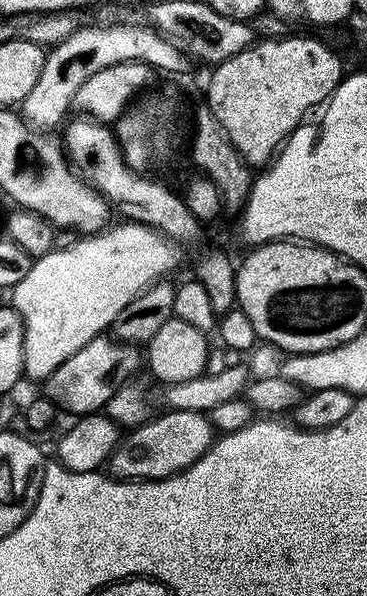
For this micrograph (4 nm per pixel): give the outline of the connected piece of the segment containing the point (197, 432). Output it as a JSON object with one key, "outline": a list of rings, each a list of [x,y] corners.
{"outline":[[[182,409],[164,412],[158,412],[124,434],[107,462],[108,472],[114,478],[158,481],[191,467],[213,446],[215,428],[206,414]]]}

